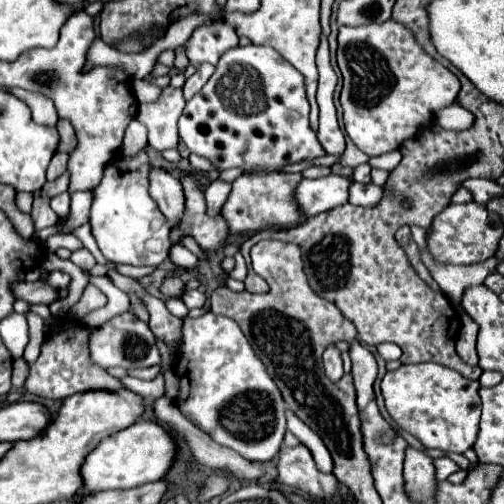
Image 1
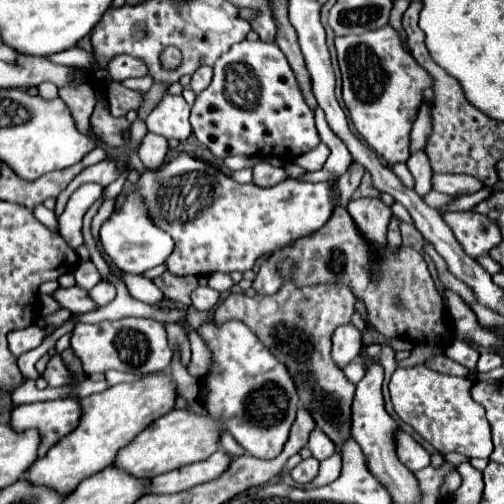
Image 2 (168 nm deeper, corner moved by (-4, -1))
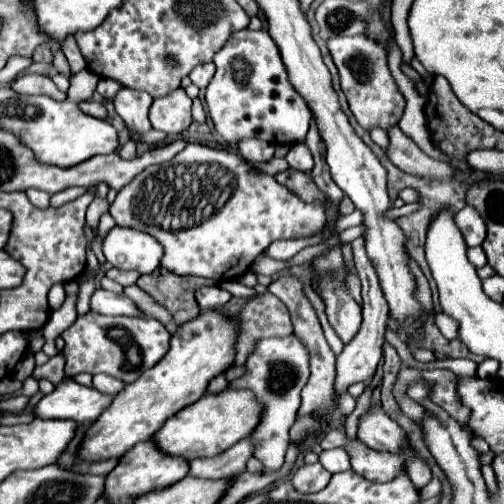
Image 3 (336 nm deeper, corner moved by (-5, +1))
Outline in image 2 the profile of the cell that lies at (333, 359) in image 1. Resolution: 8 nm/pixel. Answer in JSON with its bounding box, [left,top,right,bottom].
[331,324,361,368]

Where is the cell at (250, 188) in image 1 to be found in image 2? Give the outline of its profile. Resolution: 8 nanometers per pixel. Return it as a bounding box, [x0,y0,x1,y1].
[253,162,287,186]

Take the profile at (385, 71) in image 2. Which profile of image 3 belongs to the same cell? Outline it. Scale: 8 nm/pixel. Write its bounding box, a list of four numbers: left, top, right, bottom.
[326,36,404,130]

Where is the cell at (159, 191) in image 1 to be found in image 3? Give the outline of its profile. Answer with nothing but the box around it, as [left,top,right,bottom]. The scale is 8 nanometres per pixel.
[112,88,152,132]

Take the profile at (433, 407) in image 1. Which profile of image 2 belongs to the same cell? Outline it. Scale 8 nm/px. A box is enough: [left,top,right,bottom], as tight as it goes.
[389,364,493,458]

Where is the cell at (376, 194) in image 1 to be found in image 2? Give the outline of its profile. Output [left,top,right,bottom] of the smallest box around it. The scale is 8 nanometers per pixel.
[347,198,391,248]

